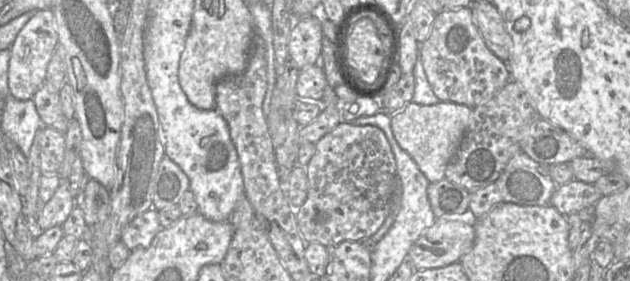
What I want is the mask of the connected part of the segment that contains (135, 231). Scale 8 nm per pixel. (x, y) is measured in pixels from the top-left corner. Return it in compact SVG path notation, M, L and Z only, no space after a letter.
M147 210L133 219L122 231L120 241L131 251L148 248L161 230L158 211Z

